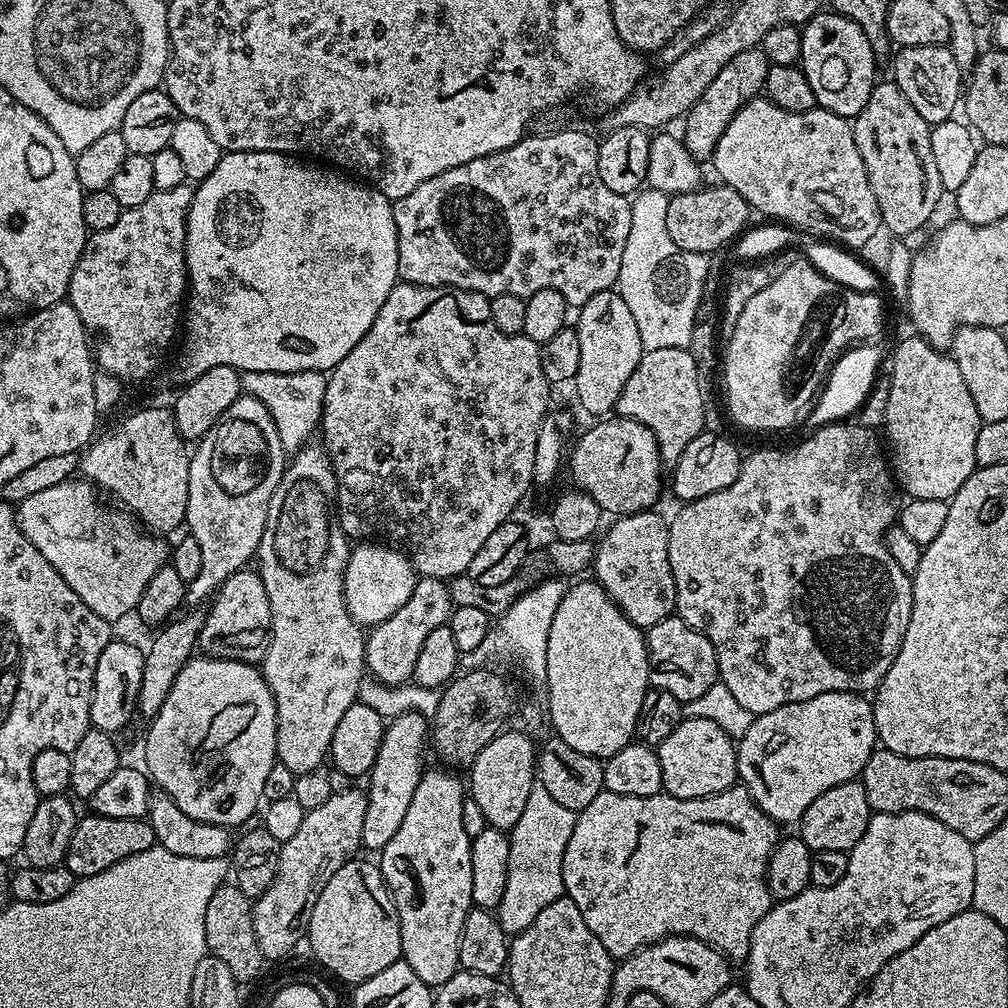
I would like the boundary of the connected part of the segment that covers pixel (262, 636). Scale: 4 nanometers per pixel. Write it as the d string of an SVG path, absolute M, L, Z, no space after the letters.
M248 571L230 574L211 601L212 609L207 609L198 645L205 657L213 660L237 660L253 666L263 661L272 637L270 598L259 571Z

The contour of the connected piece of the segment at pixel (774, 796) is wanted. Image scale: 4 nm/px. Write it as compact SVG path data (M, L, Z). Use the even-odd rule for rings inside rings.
M858 692L818 694L818 698L790 702L786 706L778 706L778 710L770 710L755 717L750 730L746 730L746 734L736 744L736 770L739 783L747 788L756 805L771 820L796 822L806 806L818 798L818 794L826 794L826 790L844 784L847 780L856 780L877 748L872 700L867 695Z

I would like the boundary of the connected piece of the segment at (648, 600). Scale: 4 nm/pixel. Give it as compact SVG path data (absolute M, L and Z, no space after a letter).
M656 510L631 512L629 516L613 519L608 533L606 528L596 544L595 579L621 608L624 617L642 630L673 615L676 606L674 570L670 570L668 549L668 520L658 513Z

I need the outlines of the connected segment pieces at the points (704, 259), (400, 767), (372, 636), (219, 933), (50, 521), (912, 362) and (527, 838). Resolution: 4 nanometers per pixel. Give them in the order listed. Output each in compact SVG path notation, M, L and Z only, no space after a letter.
M645 187L635 193L631 205L630 238L626 238L626 250L622 250L622 266L616 279L620 297L622 302L626 302L630 315L638 326L638 338L642 338L645 349L688 348L692 343L700 299L706 295L704 283L708 280L709 257L703 252L687 252L674 246L674 241L666 230L668 196L665 193Z
M418 712L402 713L392 718L385 727L378 758L374 758L374 766L366 777L368 801L360 839L365 849L382 849L386 842L390 842L390 838L394 838L394 834L398 834L398 826L402 826L402 818L406 818L406 809L414 798L414 790L418 790L418 782L425 767L420 755L424 752L424 739L429 739L429 736L429 721Z
M420 576L414 586L414 594L406 598L406 606L402 606L402 610L394 610L394 614L390 614L386 622L375 625L367 633L364 645L367 671L383 684L407 685L412 680L414 662L418 662L422 642L426 642L433 630L447 625L453 607L452 589L445 581L433 576Z
M225 882L218 890L214 890L214 898L210 898L206 906L204 919L208 952L222 958L222 962L226 962L226 967L230 969L230 974L234 974L237 982L244 986L266 966L266 959L259 949L258 937L254 930L252 906L253 901L241 888L237 888L235 883Z
M71 478L28 496L17 505L20 529L63 580L103 620L117 622L128 612L133 613L142 592L154 574L165 567L170 556L163 537L146 531L129 513L104 510L97 487L83 478Z
M909 334L897 346L892 356L890 375L890 402L886 402L882 436L885 436L883 439L890 453L894 479L903 491L905 488L909 492L907 495L911 499L938 498L949 501L978 467L974 458L974 445L982 421L974 407L974 398L970 398L970 390L966 390L966 382L951 355L947 351L932 348L915 334Z
M538 782L530 790L530 798L526 798L526 806L522 810L522 818L510 829L510 866L506 878L506 894L502 894L500 907L494 915L499 920L502 930L509 937L518 935L550 902L561 899L565 895L562 882L562 858L566 854L566 842L570 842L570 834L574 830L576 813L566 810L566 806L558 803L546 791L546 786Z

